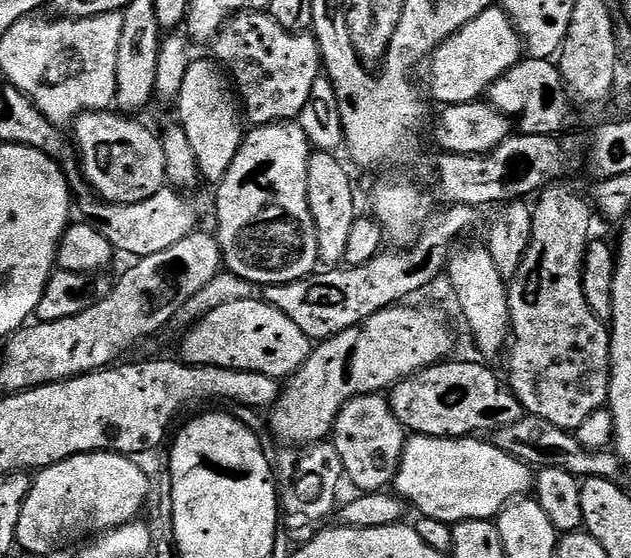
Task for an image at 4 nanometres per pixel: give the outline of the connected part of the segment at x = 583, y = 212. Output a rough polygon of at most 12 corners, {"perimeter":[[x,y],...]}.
{"perimeter":[[539,192],[508,288],[506,382],[575,432],[607,404],[582,289],[593,204]]}

